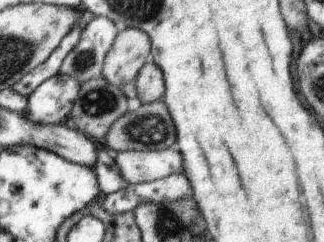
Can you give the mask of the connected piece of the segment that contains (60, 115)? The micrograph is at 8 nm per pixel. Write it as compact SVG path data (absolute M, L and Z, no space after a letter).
M58 73L45 80L26 98L25 108L20 114L31 123L57 125L70 116L79 91L80 83L73 77Z

